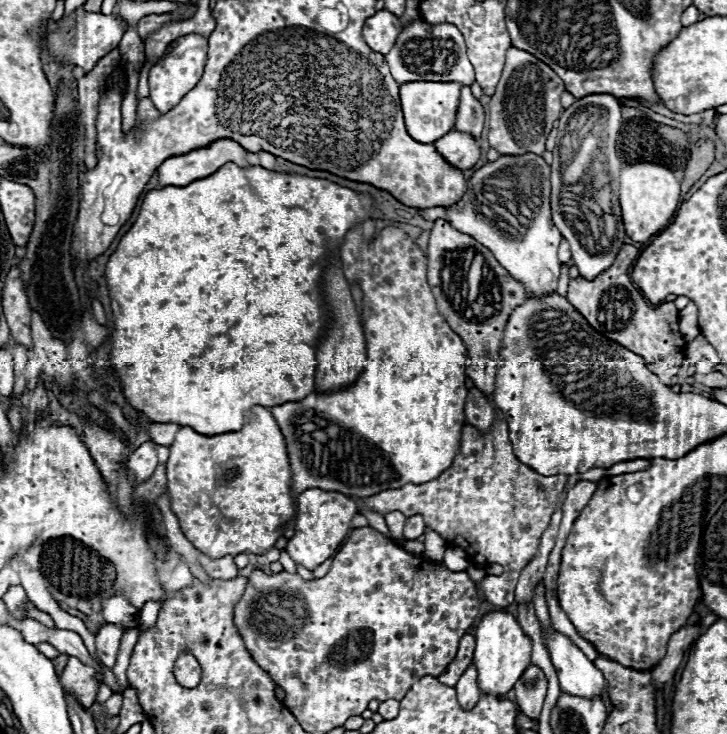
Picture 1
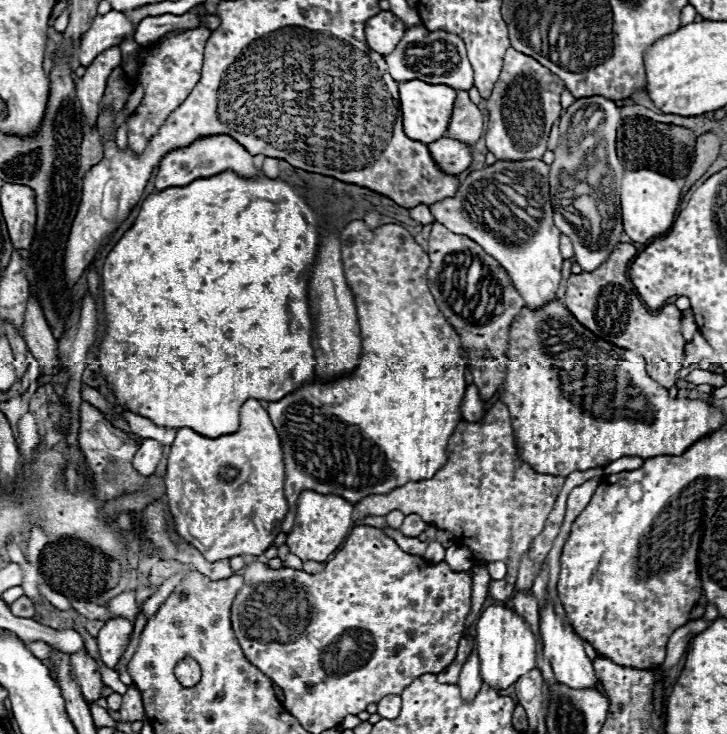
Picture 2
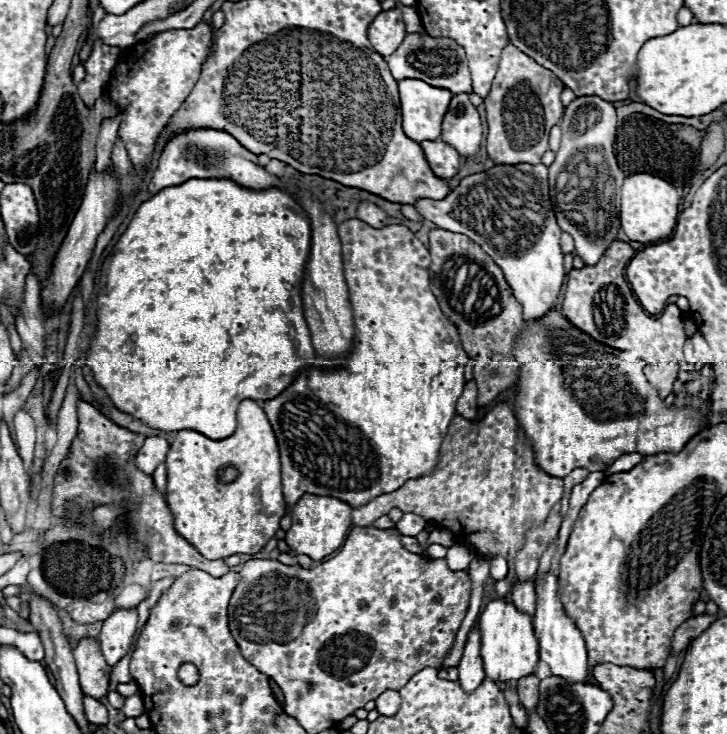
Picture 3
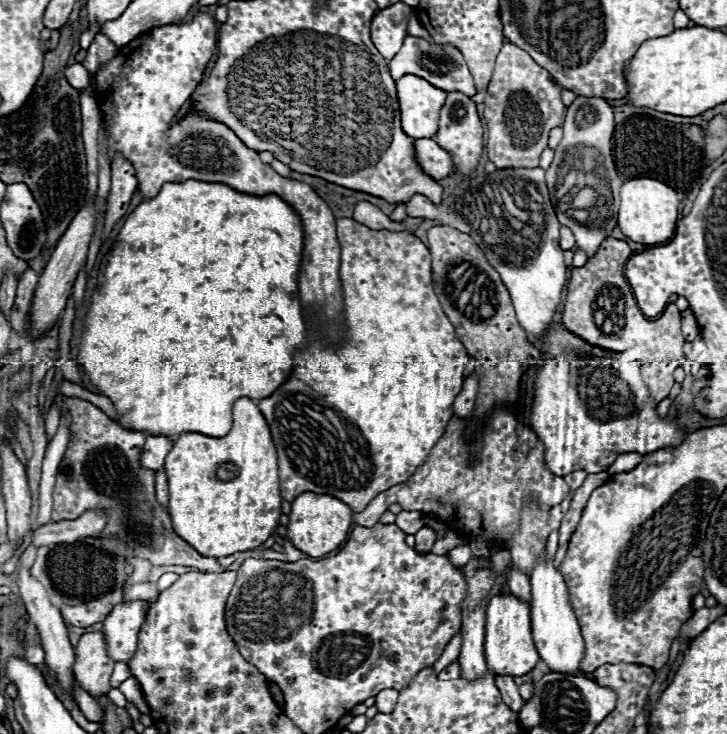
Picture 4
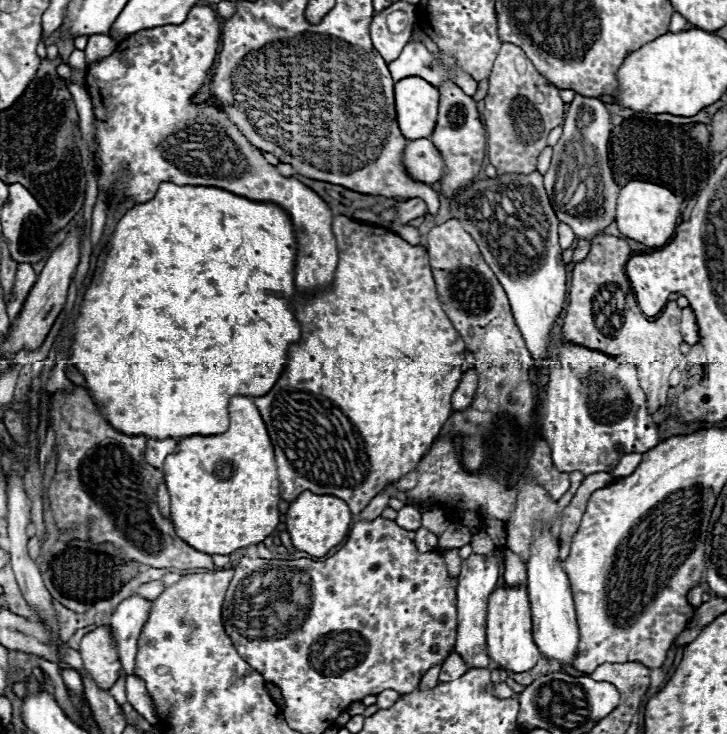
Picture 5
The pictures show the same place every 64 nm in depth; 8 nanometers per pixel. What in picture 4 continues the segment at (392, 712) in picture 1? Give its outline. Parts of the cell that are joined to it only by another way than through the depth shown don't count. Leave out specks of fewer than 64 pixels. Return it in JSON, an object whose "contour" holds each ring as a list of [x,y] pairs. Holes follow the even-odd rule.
{"contour":[[[390,688],[382,690],[376,696],[376,708],[378,708],[378,712],[384,712],[384,714],[388,714],[388,710],[394,710],[396,702],[398,702],[398,692],[390,690]]]}

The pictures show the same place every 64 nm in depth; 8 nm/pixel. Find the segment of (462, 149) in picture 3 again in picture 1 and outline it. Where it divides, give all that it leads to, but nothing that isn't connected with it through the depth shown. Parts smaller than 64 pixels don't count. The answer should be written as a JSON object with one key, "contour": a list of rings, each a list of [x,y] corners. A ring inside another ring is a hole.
{"contour":[[[470,86],[462,88],[460,104],[458,104],[458,116],[456,116],[456,130],[468,132],[474,138],[480,138],[484,128],[484,108],[478,98],[474,98]]]}

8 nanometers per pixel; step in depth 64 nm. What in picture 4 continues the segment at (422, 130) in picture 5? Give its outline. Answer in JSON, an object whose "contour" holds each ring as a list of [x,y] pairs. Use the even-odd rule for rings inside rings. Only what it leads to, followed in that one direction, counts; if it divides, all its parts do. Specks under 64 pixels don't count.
{"contour":[[[404,76],[396,80],[398,102],[402,114],[402,130],[414,138],[434,138],[438,132],[440,106],[448,92],[434,88],[430,82],[418,76]]]}

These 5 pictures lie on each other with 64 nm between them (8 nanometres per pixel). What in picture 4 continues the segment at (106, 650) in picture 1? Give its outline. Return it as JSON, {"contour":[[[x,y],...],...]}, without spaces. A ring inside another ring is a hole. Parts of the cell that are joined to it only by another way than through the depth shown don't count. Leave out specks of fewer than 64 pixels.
{"contour":[[[142,600],[124,602],[114,606],[114,610],[104,620],[104,640],[108,656],[114,662],[130,662],[136,652],[136,638],[140,626],[144,624]]]}

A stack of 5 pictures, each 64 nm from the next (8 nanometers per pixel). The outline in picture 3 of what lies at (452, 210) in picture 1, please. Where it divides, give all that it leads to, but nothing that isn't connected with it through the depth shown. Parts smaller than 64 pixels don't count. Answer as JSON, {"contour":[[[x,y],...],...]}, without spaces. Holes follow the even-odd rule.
{"contour":[[[496,164],[490,170],[466,176],[458,184],[458,188],[454,188],[444,200],[436,202],[436,200],[420,198],[414,206],[420,210],[420,214],[426,220],[434,222],[436,226],[444,230],[466,234],[470,240],[480,244],[488,256],[494,258],[494,262],[502,268],[514,296],[522,304],[524,320],[536,320],[556,306],[556,298],[564,282],[564,266],[562,266],[564,254],[558,244],[562,230],[556,224],[556,216],[554,216],[550,194],[548,194],[548,166],[544,164],[516,164],[516,166]]]}

